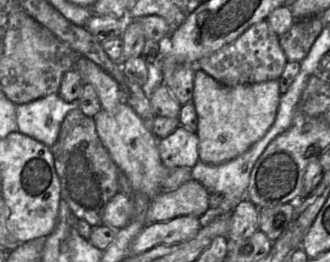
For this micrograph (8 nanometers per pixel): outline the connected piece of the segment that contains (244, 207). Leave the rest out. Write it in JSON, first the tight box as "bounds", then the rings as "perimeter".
{"bounds":[227,198,259,242],"perimeter":[[[244,198],[231,213],[231,224],[227,234],[229,242],[251,237],[259,230],[259,208]]]}

